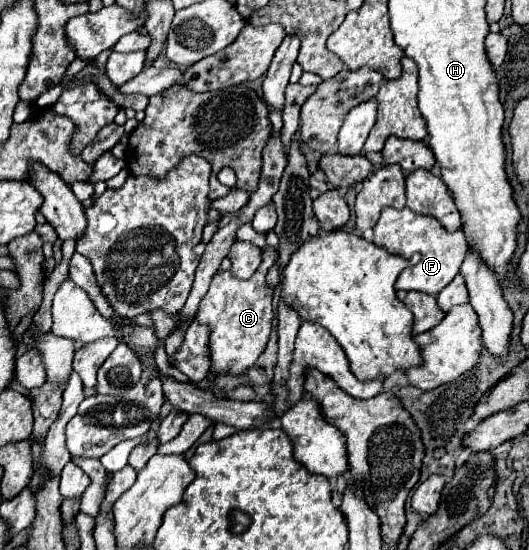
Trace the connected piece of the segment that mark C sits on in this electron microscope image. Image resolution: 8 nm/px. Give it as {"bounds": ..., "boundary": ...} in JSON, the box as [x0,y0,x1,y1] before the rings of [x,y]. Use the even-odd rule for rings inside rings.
{"bounds":[197,246,277,374],"boundary":[[[273,246],[263,248],[263,262],[249,280],[235,278],[231,270],[219,270],[209,286],[209,292],[199,304],[197,320],[211,326],[211,368],[219,374],[241,374],[255,364],[255,358],[265,350],[273,322],[273,288],[267,284],[267,272],[277,262]]]}

